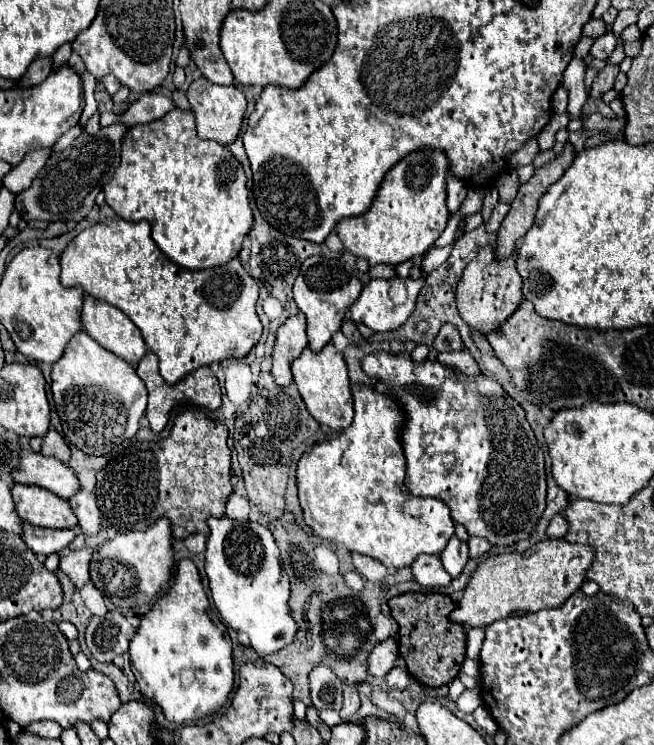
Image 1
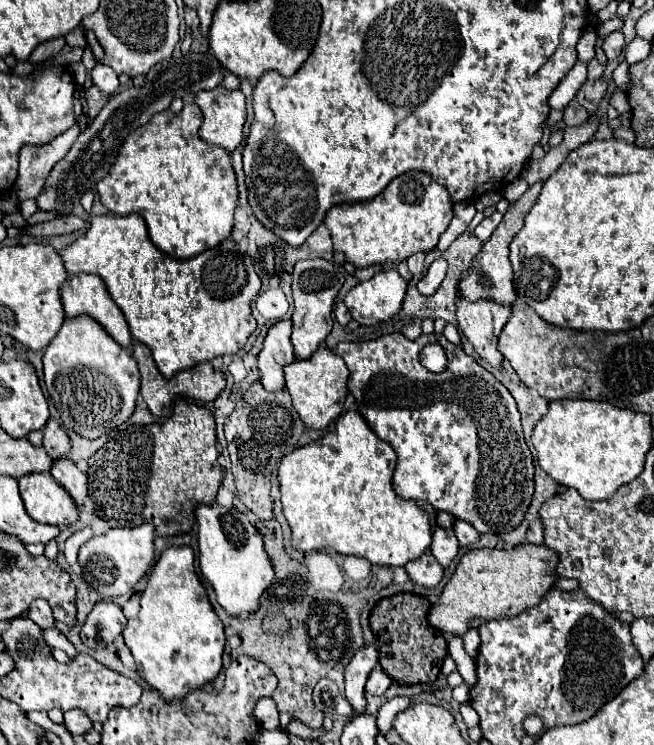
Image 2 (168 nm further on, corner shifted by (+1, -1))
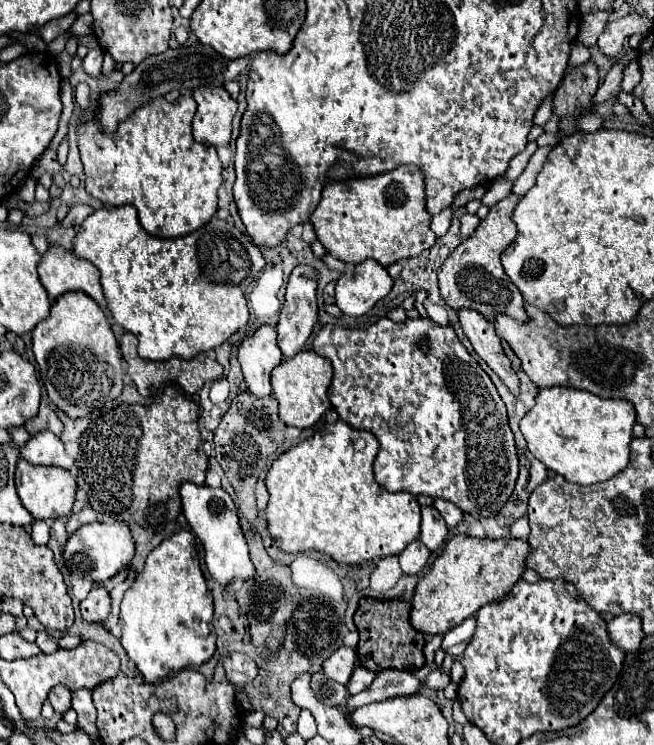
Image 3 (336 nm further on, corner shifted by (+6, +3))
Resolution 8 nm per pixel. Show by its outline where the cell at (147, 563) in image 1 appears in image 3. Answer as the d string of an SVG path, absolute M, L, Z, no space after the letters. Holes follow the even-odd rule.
M120 522L84 524L74 534L70 534L70 538L62 550L62 560L74 576L80 576L80 572L82 572L82 578L98 582L98 584L104 584L108 578L116 576L124 566L130 564L132 558L134 558L132 534L130 534L130 528Z

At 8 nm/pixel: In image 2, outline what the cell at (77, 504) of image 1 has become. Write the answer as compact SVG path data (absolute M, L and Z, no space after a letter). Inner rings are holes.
M67 458L55 460L55 468L51 468L51 474L69 492L77 508L83 508L83 502L87 498L87 476Z

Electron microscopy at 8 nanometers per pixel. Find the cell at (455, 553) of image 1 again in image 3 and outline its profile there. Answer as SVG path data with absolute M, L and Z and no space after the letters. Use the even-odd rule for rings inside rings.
M422 506L422 530L420 530L420 540L430 548L436 550L448 534L448 526L442 520L442 516L436 512L432 506Z

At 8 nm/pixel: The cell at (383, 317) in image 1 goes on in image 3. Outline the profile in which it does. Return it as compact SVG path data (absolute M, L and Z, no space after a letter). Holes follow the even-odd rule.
M368 258L346 270L336 282L336 306L348 316L366 314L392 290L394 280L382 264Z

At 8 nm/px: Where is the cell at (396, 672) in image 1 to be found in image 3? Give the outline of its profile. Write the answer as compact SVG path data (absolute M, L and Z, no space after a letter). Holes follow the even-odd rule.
M358 664L358 666L354 668L350 680L348 680L348 692L350 692L352 696L358 694L358 692L362 692L362 688L368 688L368 686L372 684L374 676L376 676L376 672L370 672L370 670L366 670L366 668L362 668L362 666Z

